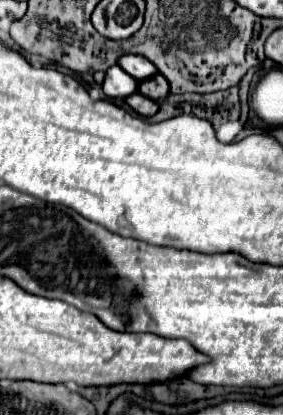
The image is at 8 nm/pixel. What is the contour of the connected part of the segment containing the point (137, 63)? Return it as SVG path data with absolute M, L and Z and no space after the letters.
M133 54L123 56L123 58L119 60L119 66L125 68L125 72L129 72L129 74L131 74L133 78L137 78L137 80L147 80L147 78L159 74L157 68L155 68L149 60L145 60L145 58L141 58L141 56L133 56Z

